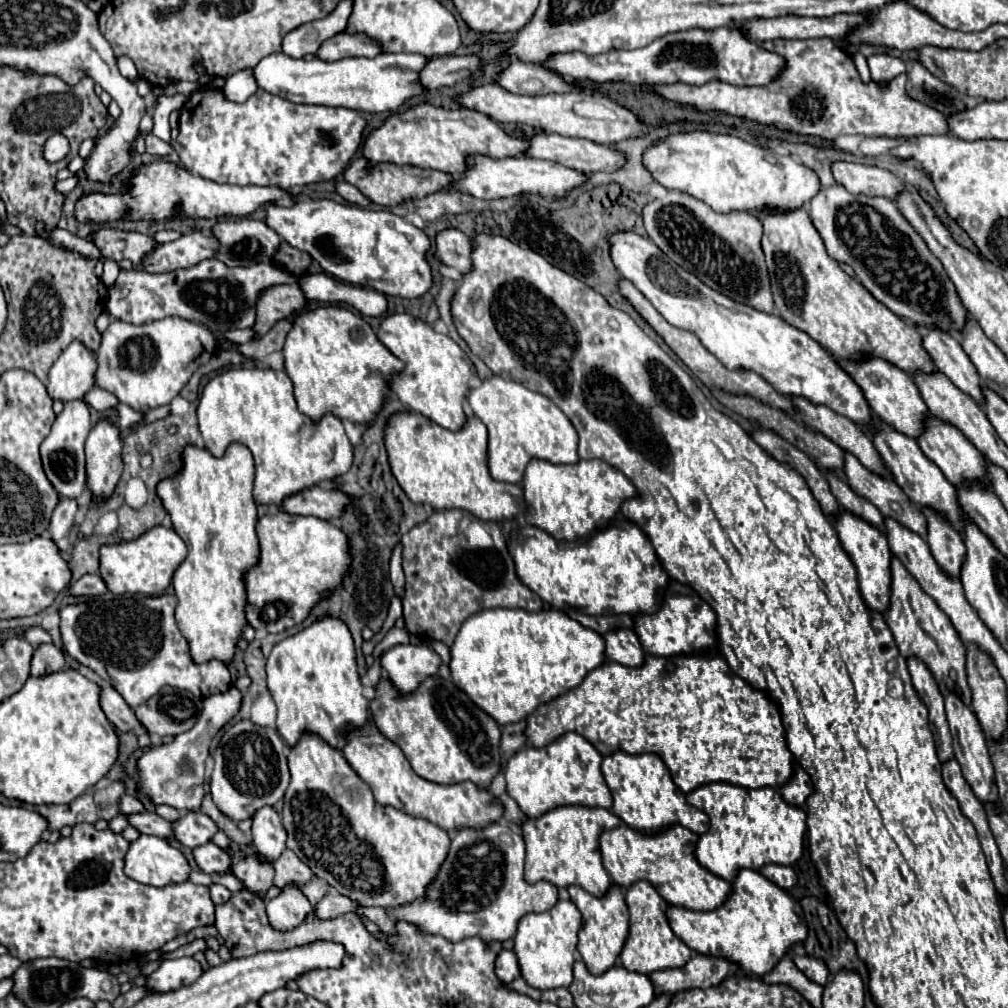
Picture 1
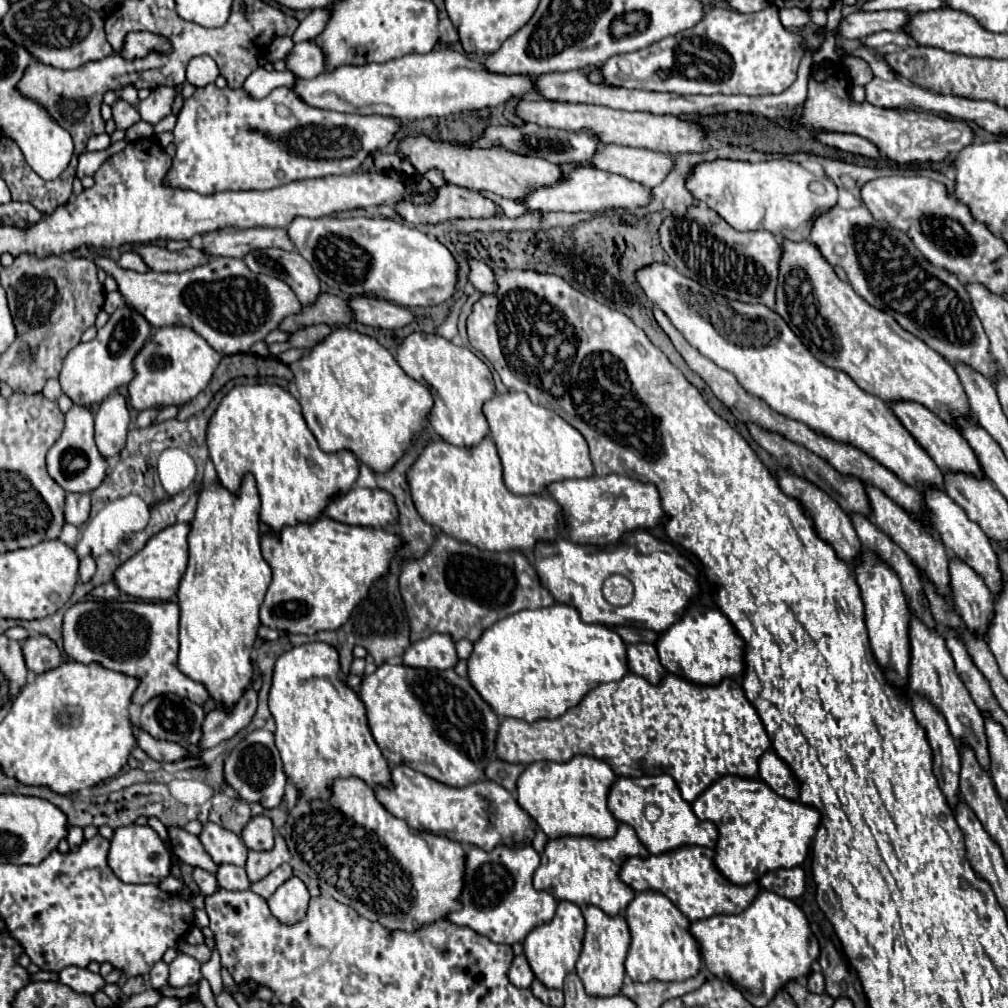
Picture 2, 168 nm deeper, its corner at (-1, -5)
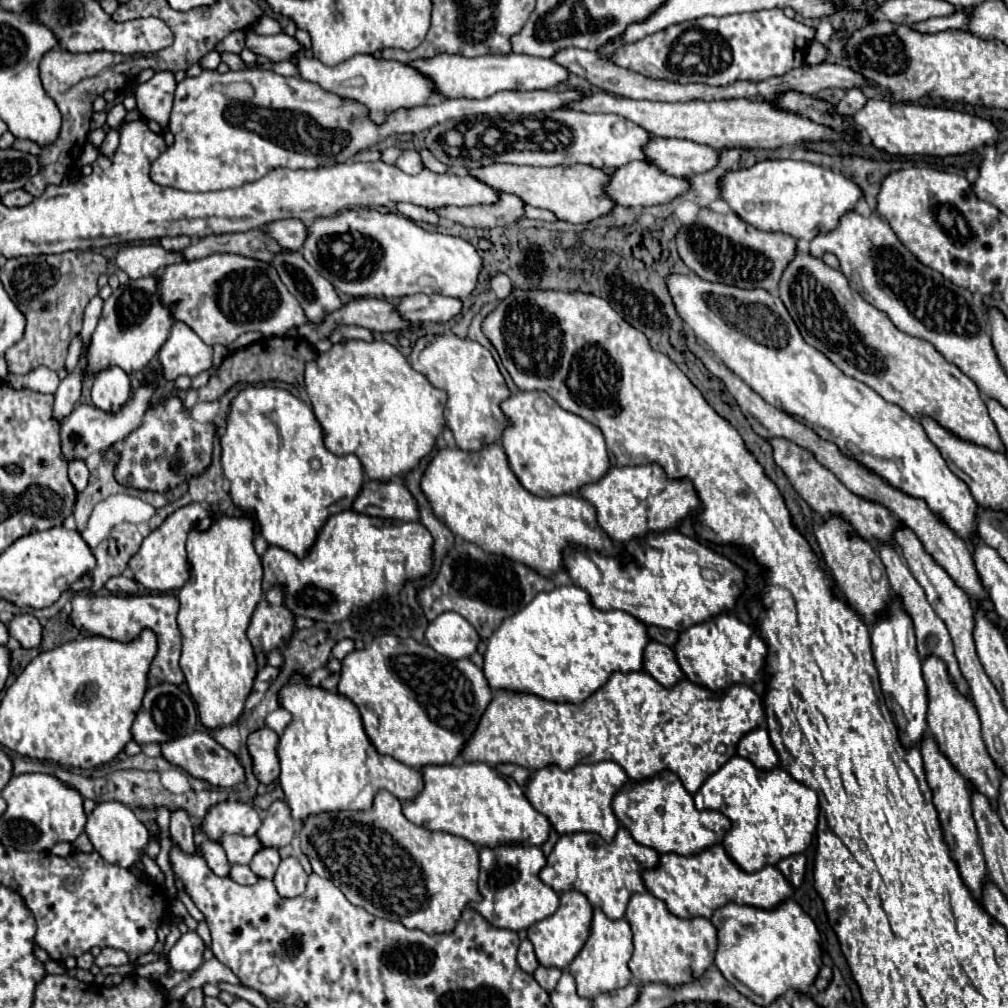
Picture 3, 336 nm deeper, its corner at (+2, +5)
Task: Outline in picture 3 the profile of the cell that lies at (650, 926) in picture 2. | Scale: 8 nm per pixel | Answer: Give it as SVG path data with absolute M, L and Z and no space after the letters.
M645 891L633 893L625 911L625 919L633 931L633 955L629 959L629 969L637 981L681 985L703 975L703 971L713 963L717 929L705 917L681 919L667 909L665 901Z

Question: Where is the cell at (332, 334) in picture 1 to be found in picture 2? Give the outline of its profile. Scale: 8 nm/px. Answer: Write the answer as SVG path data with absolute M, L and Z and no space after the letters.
M336 327L332 335L328 335L312 349L308 357L292 363L290 369L300 391L304 419L314 433L320 449L326 453L350 451L374 473L390 471L394 463L408 453L414 437L418 437L428 425L428 415L434 407L430 389L408 377L396 363L392 353L384 349L376 339L362 335L350 327Z

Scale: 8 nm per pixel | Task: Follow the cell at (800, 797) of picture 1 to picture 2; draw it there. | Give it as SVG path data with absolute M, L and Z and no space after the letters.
M764 751L758 759L758 777L786 799L798 799L798 783L788 765L772 751Z

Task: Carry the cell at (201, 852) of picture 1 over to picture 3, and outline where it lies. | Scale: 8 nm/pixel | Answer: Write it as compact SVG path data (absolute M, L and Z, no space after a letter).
M231 865L229 877L239 885L253 885L259 879L247 865Z

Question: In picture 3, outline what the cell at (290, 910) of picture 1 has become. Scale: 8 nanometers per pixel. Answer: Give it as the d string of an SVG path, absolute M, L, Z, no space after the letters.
M287 857L281 861L281 865L273 877L273 883L281 897L297 897L305 891L307 873L303 871L301 863L295 857Z

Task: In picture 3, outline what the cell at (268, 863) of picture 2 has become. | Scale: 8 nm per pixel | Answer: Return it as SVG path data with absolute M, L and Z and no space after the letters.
M275 801L265 813L263 827L257 831L257 839L261 841L261 847L281 849L291 843L293 835L295 835L295 821L291 817L287 803Z

